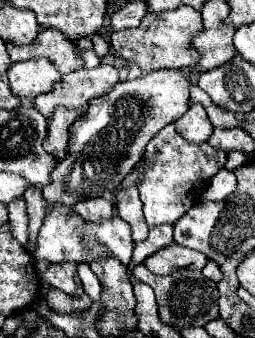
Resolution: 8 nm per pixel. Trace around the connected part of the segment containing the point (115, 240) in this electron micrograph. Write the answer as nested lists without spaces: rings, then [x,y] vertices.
[[[51,204],[43,226],[39,230],[37,236],[37,250],[35,250],[35,260],[45,260],[47,264],[65,264],[65,262],[91,262],[91,260],[101,260],[103,256],[113,256],[117,260],[121,260],[121,264],[129,264],[131,260],[131,248],[133,248],[133,240],[131,240],[131,230],[129,224],[125,220],[121,220],[119,216],[113,216],[109,220],[101,220],[101,222],[83,222],[73,208],[63,206],[63,204]]]

